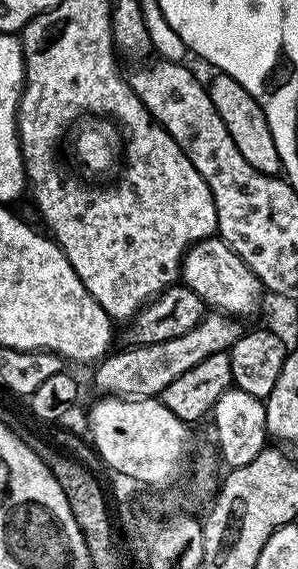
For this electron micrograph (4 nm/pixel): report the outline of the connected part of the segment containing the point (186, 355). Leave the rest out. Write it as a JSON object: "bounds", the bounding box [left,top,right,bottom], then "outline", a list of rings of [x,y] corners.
{"bounds":[94,311,244,399],"outline":[[[217,311],[203,314],[200,323],[176,339],[163,343],[126,347],[124,351],[111,352],[97,364],[94,385],[99,394],[125,396],[132,399],[159,396],[169,383],[203,362],[209,355],[227,352],[242,336],[244,329],[237,318],[228,317]]]}

